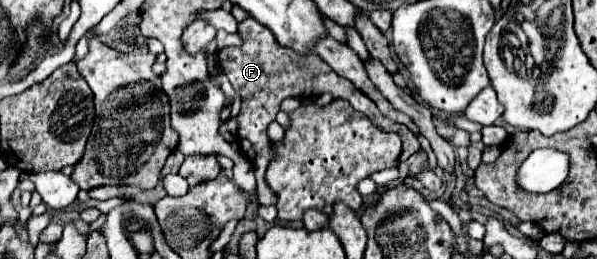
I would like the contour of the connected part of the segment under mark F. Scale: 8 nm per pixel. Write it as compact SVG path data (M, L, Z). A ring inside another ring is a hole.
M248 16L246 20L242 20L238 24L238 36L242 38L242 46L230 46L230 48L222 48L218 52L218 60L220 66L224 68L232 88L238 92L242 104L240 104L240 112L238 112L238 142L242 152L246 154L246 158L250 160L254 172L256 172L256 194L258 194L258 202L262 206L270 206L276 204L276 194L268 188L266 180L264 180L264 172L270 160L270 152L268 152L268 144L270 138L266 134L268 124L276 118L276 114L280 111L280 102L288 96L298 96L298 98L314 98L318 94L330 92L334 98L344 98L348 100L356 110L360 110L364 116L370 118L372 124L376 124L380 130L390 130L396 132L402 138L402 156L400 160L410 158L414 152L420 150L420 144L416 140L416 136L398 122L388 120L386 116L380 114L380 110L376 108L376 104L364 96L364 92L360 92L358 88L352 86L350 80L338 76L334 70L330 70L326 66L326 62L314 54L312 50L308 54L298 54L292 48L284 48L280 44L276 44L276 38L272 36L272 32L260 24L258 20L254 20L252 16ZM308 72L308 74L306 74Z

